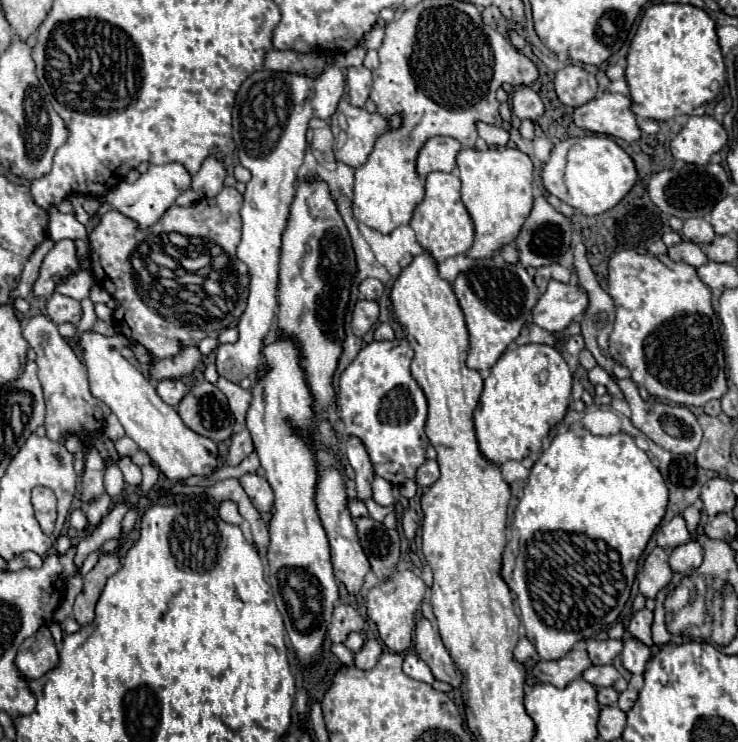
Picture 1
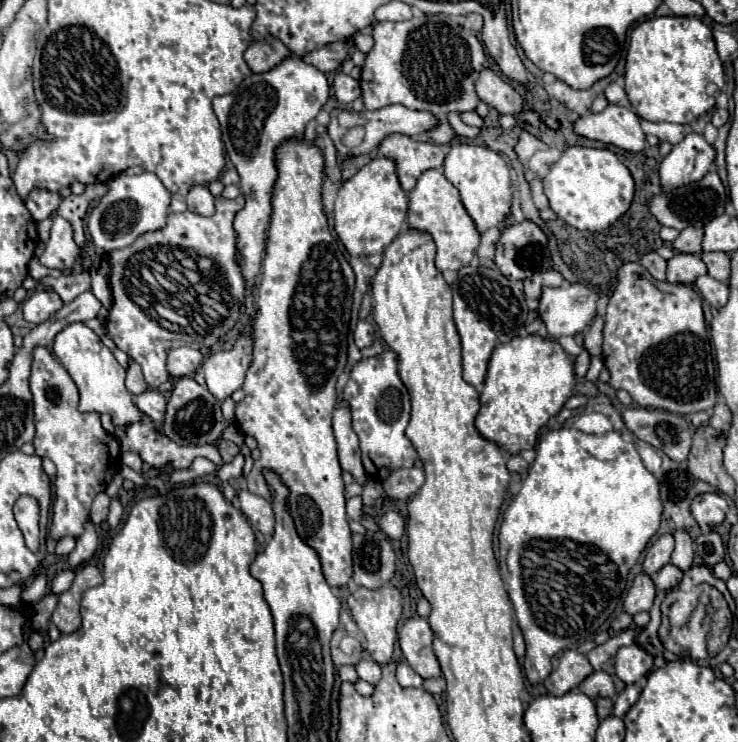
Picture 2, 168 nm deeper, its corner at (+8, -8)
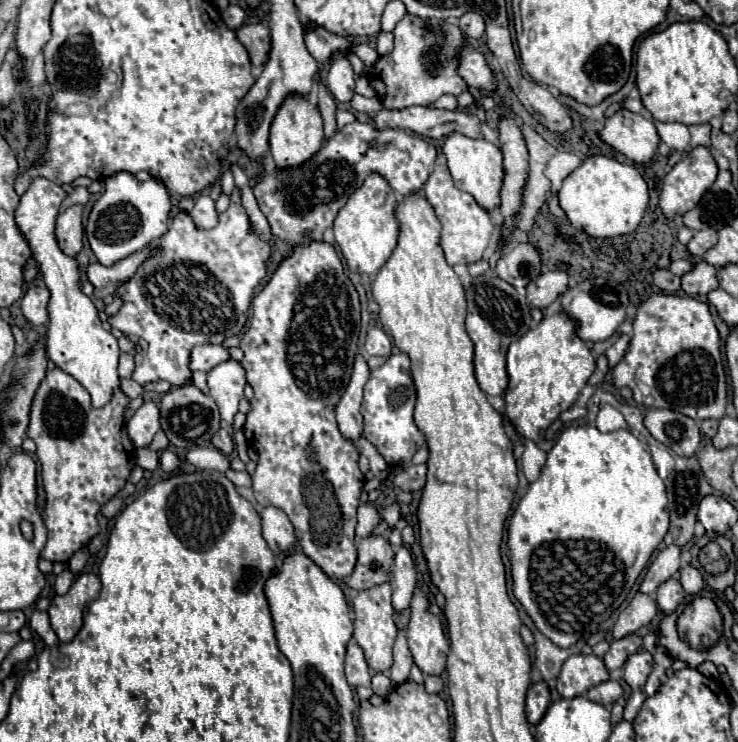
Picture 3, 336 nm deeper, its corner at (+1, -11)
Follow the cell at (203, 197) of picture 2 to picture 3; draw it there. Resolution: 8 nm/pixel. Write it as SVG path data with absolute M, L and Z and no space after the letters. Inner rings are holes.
M201 194L197 200L195 200L195 208L189 212L191 220L195 222L195 226L199 230L209 230L209 228L215 228L217 224L217 212L215 212L215 202L207 196L207 194Z

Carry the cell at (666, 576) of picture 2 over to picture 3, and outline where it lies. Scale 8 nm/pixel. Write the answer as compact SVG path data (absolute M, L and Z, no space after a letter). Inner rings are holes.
M667 580L663 582L659 588L657 588L657 608L663 612L663 614L671 614L675 612L681 602L685 600L685 592L683 592L683 586L677 582L677 580Z

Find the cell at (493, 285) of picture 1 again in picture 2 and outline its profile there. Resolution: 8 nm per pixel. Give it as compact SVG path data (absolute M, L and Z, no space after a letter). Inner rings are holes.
M462 267L458 281L452 285L454 293L454 321L462 339L462 365L464 381L470 385L484 383L490 355L496 345L508 343L518 337L528 317L526 297L520 281L508 281L498 269L488 267Z

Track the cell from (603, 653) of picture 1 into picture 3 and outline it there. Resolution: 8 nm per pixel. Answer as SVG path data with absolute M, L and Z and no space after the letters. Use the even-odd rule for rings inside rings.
M629 634L623 640L615 640L609 648L609 652L603 656L603 662L609 670L621 668L627 660L627 656L635 654L637 650L641 650L641 636L637 634Z

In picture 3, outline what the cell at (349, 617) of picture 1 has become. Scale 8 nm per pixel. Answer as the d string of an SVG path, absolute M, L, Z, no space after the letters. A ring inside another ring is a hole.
M355 646L347 652L347 656L345 656L345 674L347 674L349 686L353 686L353 688L371 686L371 672L369 672L369 666L367 666L359 646Z

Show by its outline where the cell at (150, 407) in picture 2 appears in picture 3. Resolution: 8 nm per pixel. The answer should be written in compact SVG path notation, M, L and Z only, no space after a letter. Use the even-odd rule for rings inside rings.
M151 400L143 402L127 422L127 430L137 448L147 448L159 430L159 406Z

